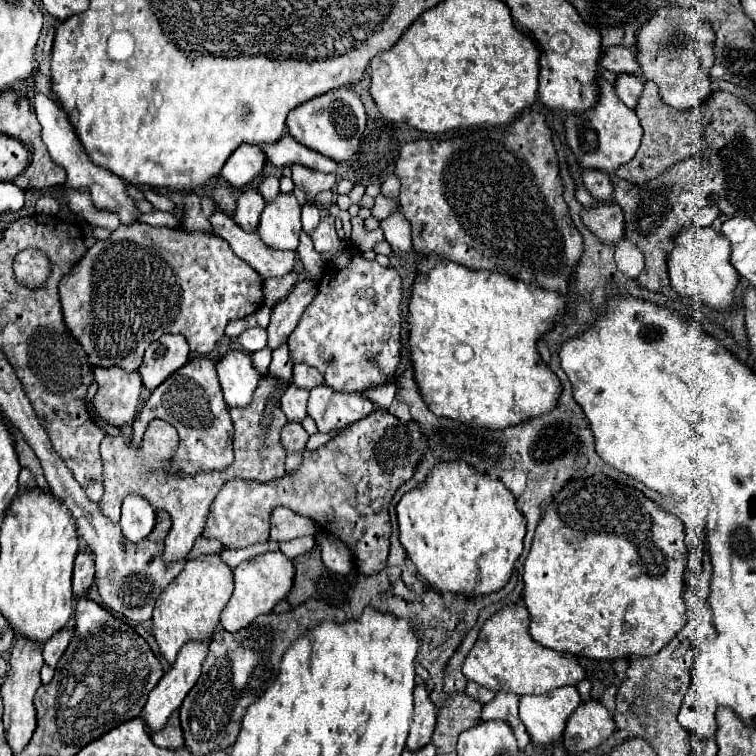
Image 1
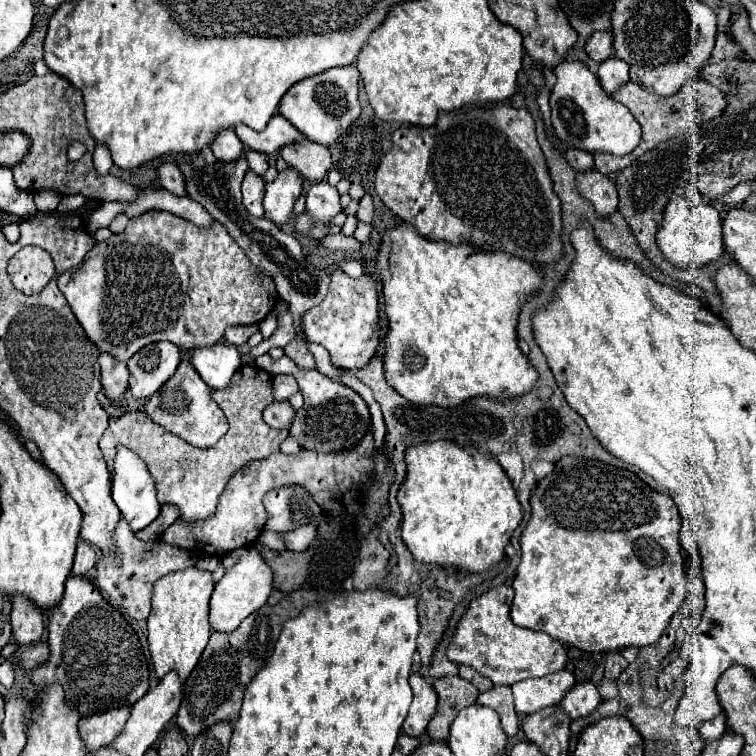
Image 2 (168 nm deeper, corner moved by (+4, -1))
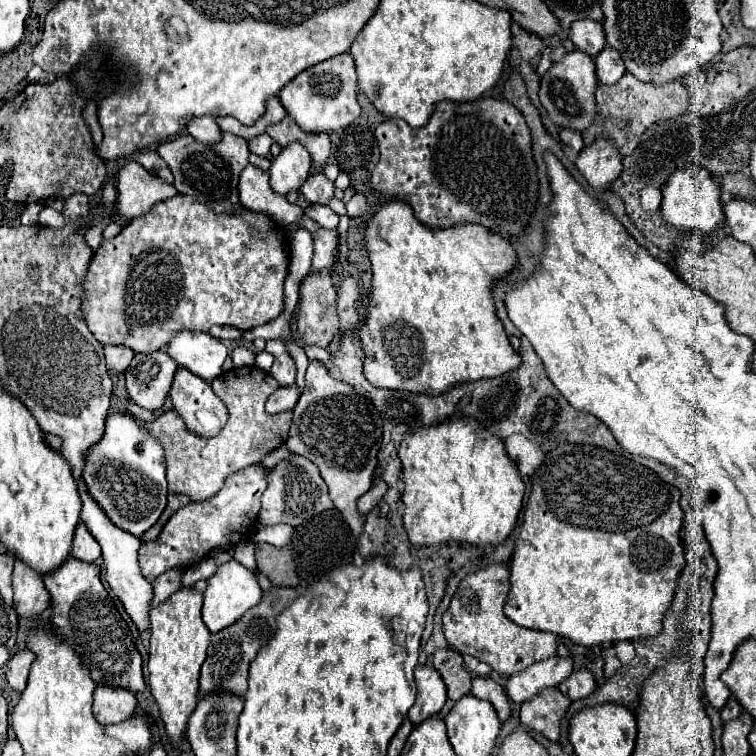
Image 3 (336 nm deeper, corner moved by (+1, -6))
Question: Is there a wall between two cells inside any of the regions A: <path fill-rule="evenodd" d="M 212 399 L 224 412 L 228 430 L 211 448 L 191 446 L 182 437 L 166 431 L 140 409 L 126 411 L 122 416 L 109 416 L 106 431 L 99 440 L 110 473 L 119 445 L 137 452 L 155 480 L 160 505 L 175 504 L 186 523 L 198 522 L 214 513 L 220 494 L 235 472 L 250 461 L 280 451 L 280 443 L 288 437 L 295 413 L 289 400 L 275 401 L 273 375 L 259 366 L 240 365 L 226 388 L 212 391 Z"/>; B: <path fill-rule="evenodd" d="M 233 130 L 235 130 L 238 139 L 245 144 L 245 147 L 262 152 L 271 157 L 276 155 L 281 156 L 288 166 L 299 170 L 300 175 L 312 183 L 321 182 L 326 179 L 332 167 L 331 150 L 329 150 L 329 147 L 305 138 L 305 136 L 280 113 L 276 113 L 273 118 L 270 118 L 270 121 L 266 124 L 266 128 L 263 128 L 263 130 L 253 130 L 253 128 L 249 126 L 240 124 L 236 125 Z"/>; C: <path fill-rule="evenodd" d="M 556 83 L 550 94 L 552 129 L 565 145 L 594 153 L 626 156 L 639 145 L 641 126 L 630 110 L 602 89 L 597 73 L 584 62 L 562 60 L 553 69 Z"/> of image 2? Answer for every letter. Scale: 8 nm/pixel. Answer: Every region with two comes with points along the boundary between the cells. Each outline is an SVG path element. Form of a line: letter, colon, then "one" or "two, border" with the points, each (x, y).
A: two, border (275, 401), (272, 401), (261, 411), (261, 416), (271, 427), (288, 431)
B: two, border (304, 138), (285, 143), (278, 150), (277, 154)
C: one

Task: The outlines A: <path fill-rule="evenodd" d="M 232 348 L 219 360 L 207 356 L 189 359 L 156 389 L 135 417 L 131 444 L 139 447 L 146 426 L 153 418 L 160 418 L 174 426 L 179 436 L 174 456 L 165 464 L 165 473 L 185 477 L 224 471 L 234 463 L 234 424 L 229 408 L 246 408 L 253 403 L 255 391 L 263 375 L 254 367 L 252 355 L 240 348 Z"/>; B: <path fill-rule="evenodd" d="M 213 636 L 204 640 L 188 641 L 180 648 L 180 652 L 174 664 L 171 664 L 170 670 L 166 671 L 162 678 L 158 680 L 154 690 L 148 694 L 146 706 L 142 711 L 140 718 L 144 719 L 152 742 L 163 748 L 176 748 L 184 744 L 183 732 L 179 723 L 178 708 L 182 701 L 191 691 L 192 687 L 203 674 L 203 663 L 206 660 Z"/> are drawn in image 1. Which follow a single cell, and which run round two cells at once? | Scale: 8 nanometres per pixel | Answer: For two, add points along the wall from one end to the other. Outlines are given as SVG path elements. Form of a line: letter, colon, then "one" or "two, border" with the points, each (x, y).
A: two, border (217, 360), (217, 378), (223, 400), (228, 408)
B: two, border (176, 710), (167, 717), (161, 728), (150, 733)

